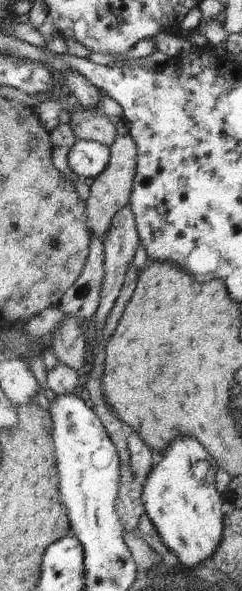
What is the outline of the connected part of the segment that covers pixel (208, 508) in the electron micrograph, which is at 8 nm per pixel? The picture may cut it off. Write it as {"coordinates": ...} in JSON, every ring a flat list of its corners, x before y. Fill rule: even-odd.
{"coordinates":[[178,438,172,446,168,447,158,457,157,466,152,471,147,483,143,497,147,515,157,526,161,541,167,546,167,549,176,555,178,562,184,566,196,568,200,562,205,562,214,556,218,547,221,546,223,539,222,530,225,530,225,524,222,524,222,496,218,494,214,486,214,476,218,468,213,464,213,458,198,444,194,438]]}

